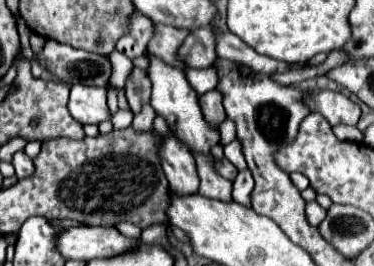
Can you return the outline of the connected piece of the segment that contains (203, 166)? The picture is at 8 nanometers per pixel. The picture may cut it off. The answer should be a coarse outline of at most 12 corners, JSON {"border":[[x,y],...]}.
{"border":[[193,153],[199,193],[231,201],[229,179],[223,179],[207,155]]}

